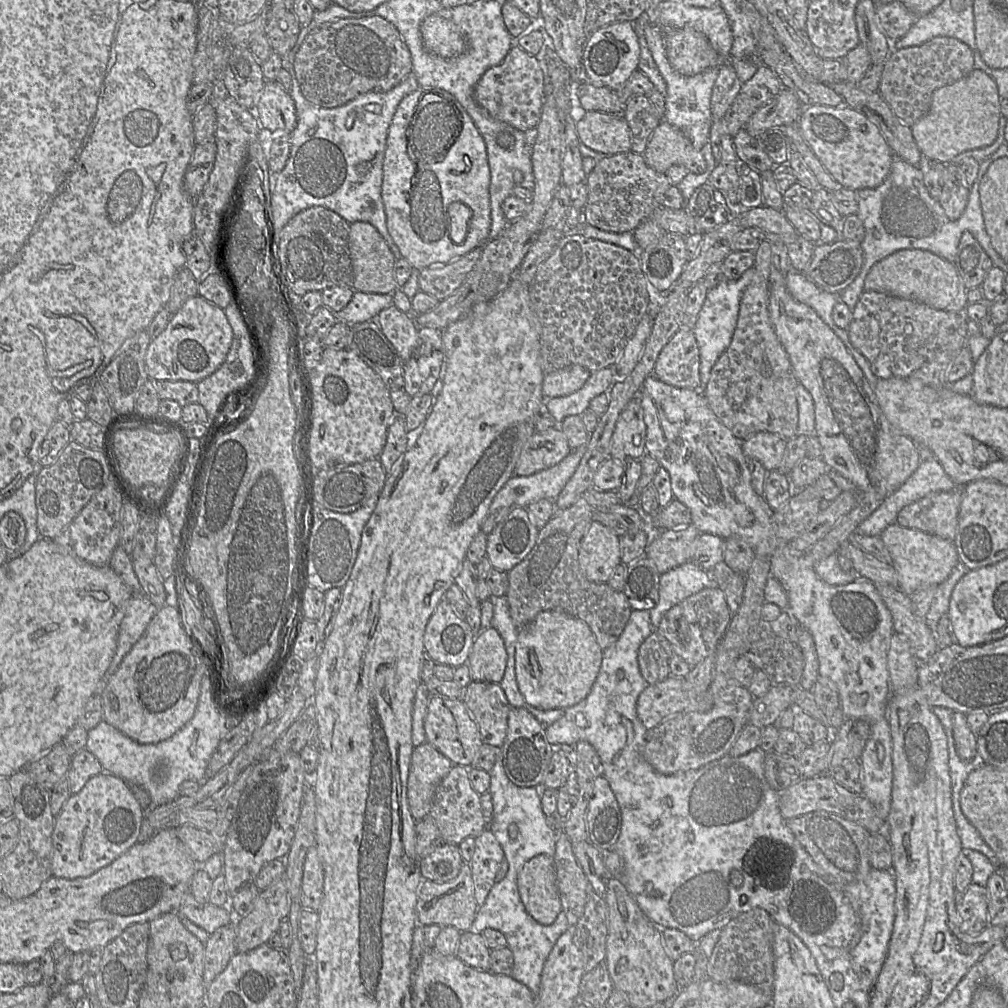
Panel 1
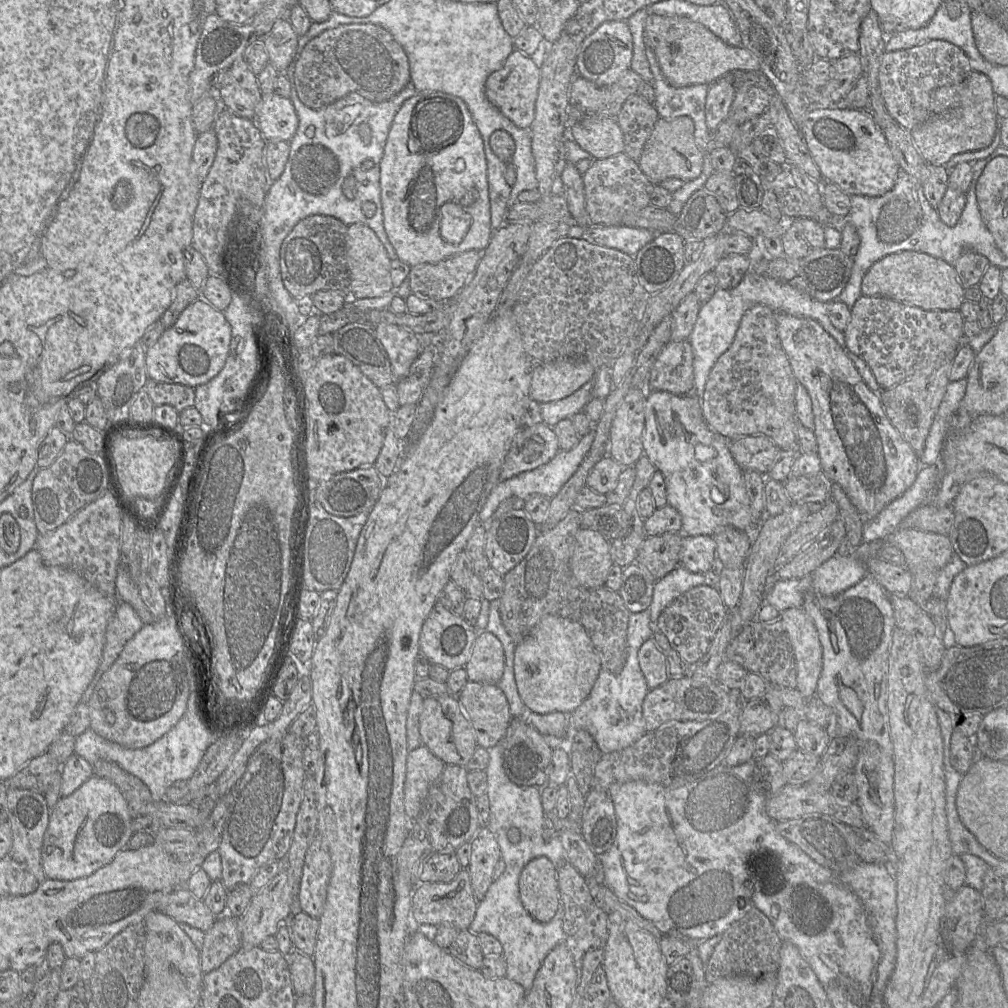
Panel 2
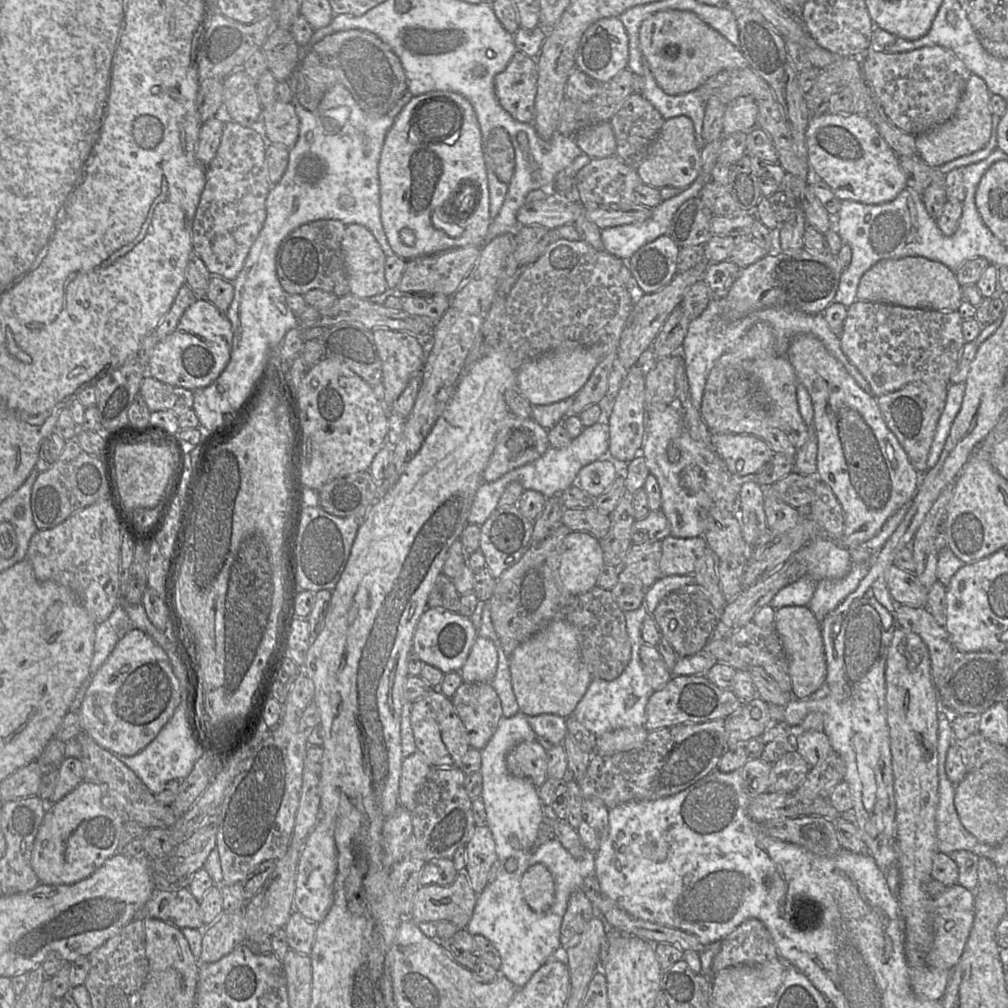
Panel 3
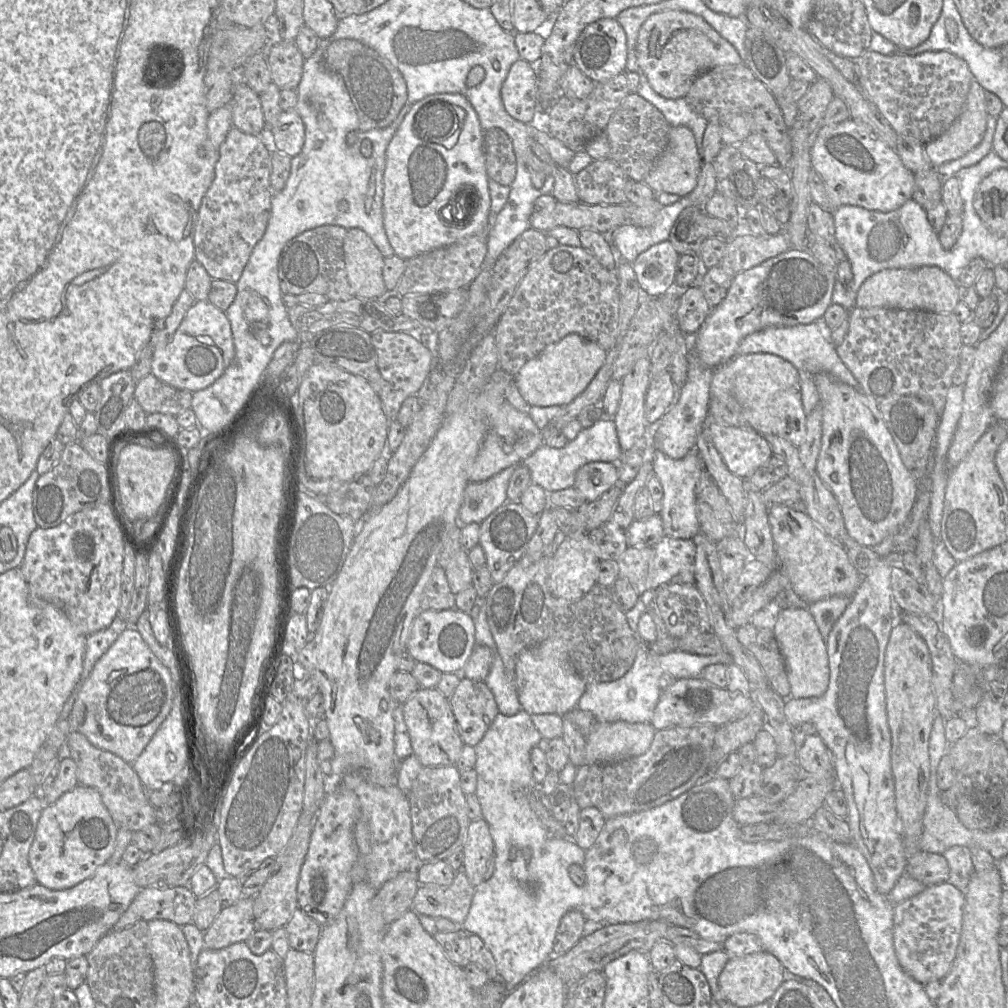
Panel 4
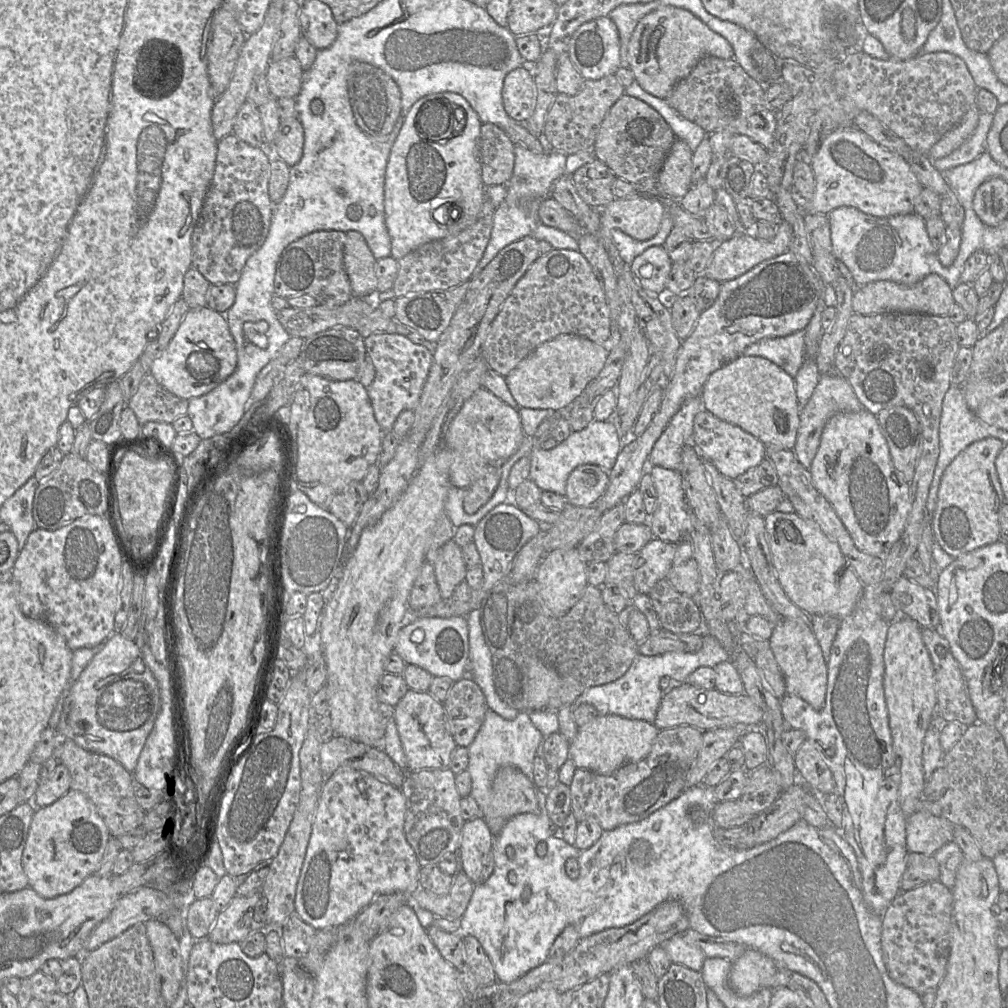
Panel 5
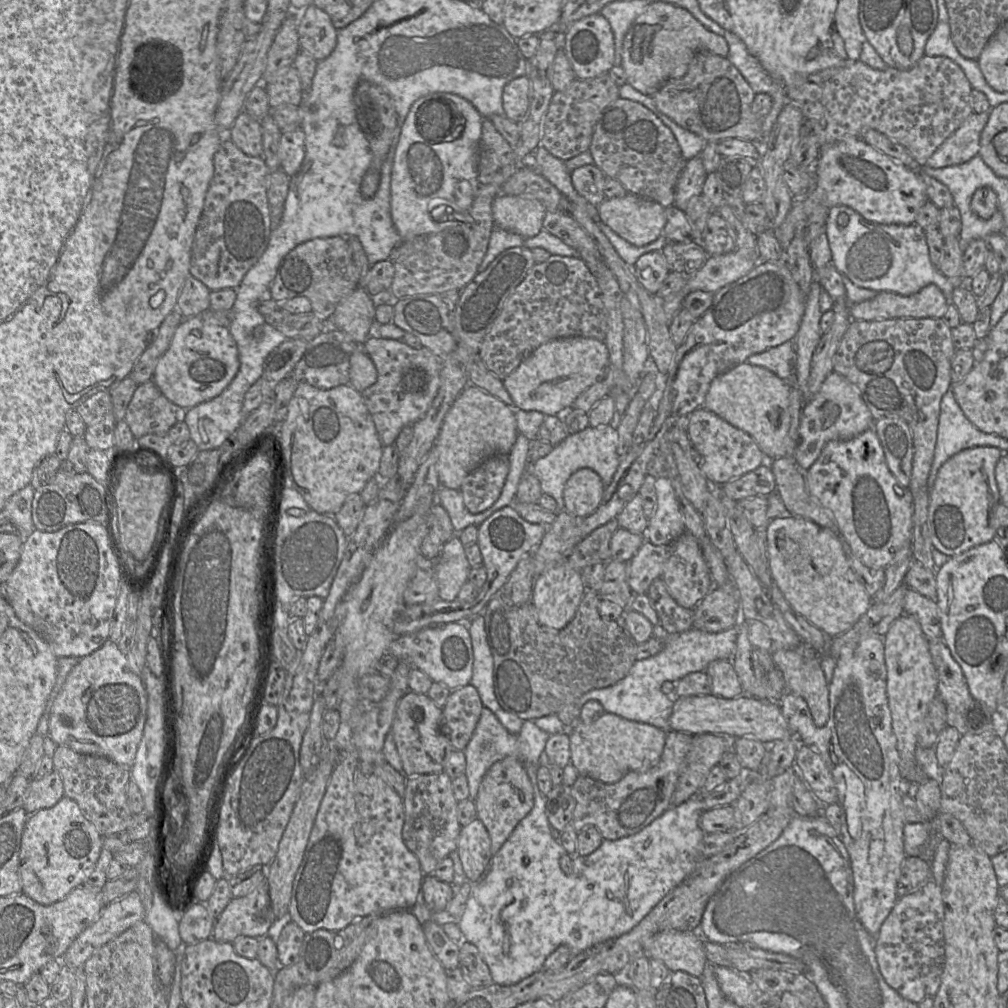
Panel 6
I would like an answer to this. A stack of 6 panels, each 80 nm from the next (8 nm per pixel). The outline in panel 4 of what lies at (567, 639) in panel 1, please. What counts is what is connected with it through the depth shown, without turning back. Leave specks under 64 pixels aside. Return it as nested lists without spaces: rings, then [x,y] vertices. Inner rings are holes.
[[[546,639],[519,653],[515,665],[515,688],[522,710],[529,715],[564,716],[577,706],[587,684],[572,667],[563,642]]]

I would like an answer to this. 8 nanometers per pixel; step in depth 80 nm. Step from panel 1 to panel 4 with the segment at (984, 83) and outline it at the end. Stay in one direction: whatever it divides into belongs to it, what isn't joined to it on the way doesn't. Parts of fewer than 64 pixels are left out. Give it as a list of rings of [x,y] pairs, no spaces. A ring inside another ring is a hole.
[[[973,80],[963,110],[951,127],[938,138],[924,145],[934,168],[963,157],[983,140],[988,112],[985,89]]]

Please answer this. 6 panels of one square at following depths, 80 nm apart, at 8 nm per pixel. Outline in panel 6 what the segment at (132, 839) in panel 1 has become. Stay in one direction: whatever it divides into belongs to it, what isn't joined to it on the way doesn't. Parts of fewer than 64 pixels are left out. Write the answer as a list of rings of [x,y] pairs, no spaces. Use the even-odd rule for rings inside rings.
[[[63,796],[53,807],[28,816],[20,845],[19,875],[22,893],[41,905],[60,901],[83,884],[101,851],[102,836],[83,816],[78,804]]]

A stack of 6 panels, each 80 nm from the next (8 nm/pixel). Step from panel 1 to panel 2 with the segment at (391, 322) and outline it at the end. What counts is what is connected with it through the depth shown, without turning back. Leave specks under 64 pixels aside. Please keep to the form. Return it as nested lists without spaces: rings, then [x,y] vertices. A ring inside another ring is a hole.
[[[386,323],[376,325],[375,331],[380,342],[386,350],[394,376],[394,383],[396,383],[408,374],[411,365],[421,353],[420,337],[411,330]]]

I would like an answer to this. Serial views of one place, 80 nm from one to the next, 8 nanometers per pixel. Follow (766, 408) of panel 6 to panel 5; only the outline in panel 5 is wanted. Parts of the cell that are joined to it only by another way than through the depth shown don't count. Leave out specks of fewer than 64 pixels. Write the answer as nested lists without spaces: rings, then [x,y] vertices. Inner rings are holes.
[[[739,356],[709,376],[701,396],[705,410],[741,427],[767,447],[794,450],[801,410],[795,380],[770,360],[759,356]]]

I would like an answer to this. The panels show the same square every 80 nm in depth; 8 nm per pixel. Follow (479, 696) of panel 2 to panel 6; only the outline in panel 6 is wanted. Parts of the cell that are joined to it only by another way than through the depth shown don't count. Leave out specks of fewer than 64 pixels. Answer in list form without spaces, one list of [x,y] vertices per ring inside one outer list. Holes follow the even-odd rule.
[[[470,683],[450,692],[442,708],[443,722],[439,731],[449,738],[454,749],[464,750],[483,707],[476,688]]]

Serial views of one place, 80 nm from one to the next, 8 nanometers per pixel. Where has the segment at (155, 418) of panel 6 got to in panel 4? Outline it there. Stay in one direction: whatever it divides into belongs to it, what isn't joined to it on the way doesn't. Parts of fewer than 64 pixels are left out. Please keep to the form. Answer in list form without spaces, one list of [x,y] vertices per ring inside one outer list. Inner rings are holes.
[[[149,373],[137,382],[134,399],[146,414],[162,413],[177,416],[191,408],[192,393],[174,388]]]

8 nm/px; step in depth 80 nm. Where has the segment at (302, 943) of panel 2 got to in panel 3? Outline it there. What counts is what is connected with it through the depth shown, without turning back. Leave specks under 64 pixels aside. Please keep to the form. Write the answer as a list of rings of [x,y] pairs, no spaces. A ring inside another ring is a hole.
[[[293,911],[285,925],[290,949],[301,954],[312,952],[318,924],[306,919],[299,911]]]

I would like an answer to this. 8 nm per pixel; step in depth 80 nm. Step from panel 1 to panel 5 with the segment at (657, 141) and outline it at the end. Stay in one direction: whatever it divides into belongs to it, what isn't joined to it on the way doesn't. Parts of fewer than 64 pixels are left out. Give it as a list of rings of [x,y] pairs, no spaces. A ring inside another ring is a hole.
[[[676,138],[659,172],[661,191],[680,200],[692,187],[692,156],[687,143]]]

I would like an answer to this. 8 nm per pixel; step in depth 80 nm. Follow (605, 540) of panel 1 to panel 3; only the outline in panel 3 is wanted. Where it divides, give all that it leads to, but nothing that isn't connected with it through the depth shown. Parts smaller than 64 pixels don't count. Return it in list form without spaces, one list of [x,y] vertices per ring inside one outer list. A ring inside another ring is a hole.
[[[570,532],[563,540],[558,562],[562,587],[571,594],[583,594],[597,586],[604,564],[599,540],[593,535]]]

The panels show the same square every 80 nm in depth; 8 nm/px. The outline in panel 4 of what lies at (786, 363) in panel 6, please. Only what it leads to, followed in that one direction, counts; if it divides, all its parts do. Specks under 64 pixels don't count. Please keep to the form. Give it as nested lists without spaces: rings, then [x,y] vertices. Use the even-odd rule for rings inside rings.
[[[821,320],[791,327],[768,327],[742,339],[737,355],[768,353],[787,360],[801,374],[826,373],[834,379],[860,390],[860,384],[840,359],[836,346],[829,340],[828,332]]]

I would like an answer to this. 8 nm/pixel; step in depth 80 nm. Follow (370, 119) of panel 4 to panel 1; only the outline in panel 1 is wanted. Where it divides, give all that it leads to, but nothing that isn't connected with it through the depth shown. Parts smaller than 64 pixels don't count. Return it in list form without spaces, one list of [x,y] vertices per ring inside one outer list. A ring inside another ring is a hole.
[[[374,15],[325,22],[304,39],[294,59],[297,81],[311,103],[333,108],[361,94],[386,92],[412,72],[411,55],[393,24]]]

